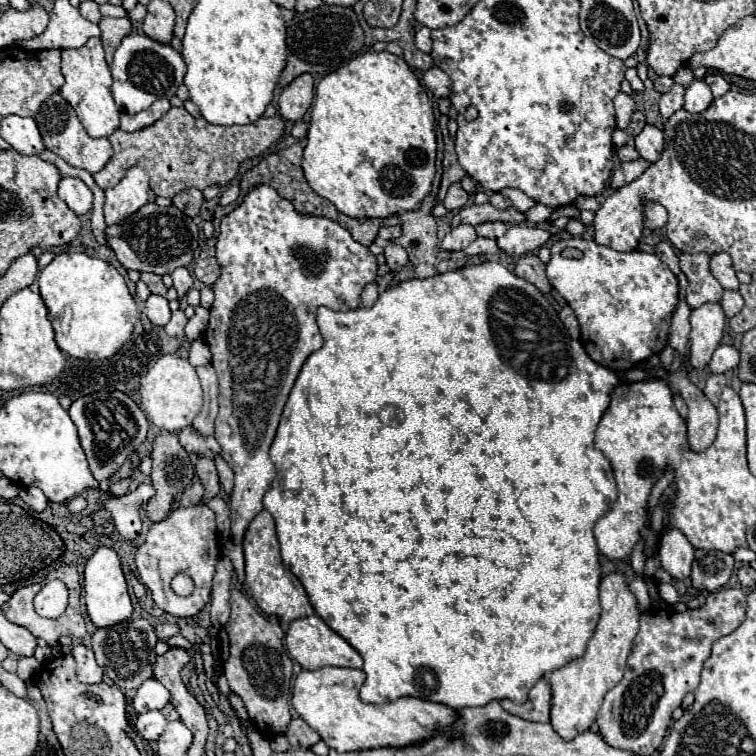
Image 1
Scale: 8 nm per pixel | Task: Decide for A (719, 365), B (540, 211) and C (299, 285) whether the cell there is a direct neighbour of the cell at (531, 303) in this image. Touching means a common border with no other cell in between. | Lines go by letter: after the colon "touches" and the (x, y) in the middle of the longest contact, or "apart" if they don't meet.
A: apart
B: apart
C: touches (293, 386)

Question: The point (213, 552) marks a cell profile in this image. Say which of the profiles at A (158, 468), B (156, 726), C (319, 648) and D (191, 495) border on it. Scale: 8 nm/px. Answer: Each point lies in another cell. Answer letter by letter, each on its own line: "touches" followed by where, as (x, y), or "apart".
A: touches (166, 517)
B: apart
C: apart
D: touches (188, 505)

